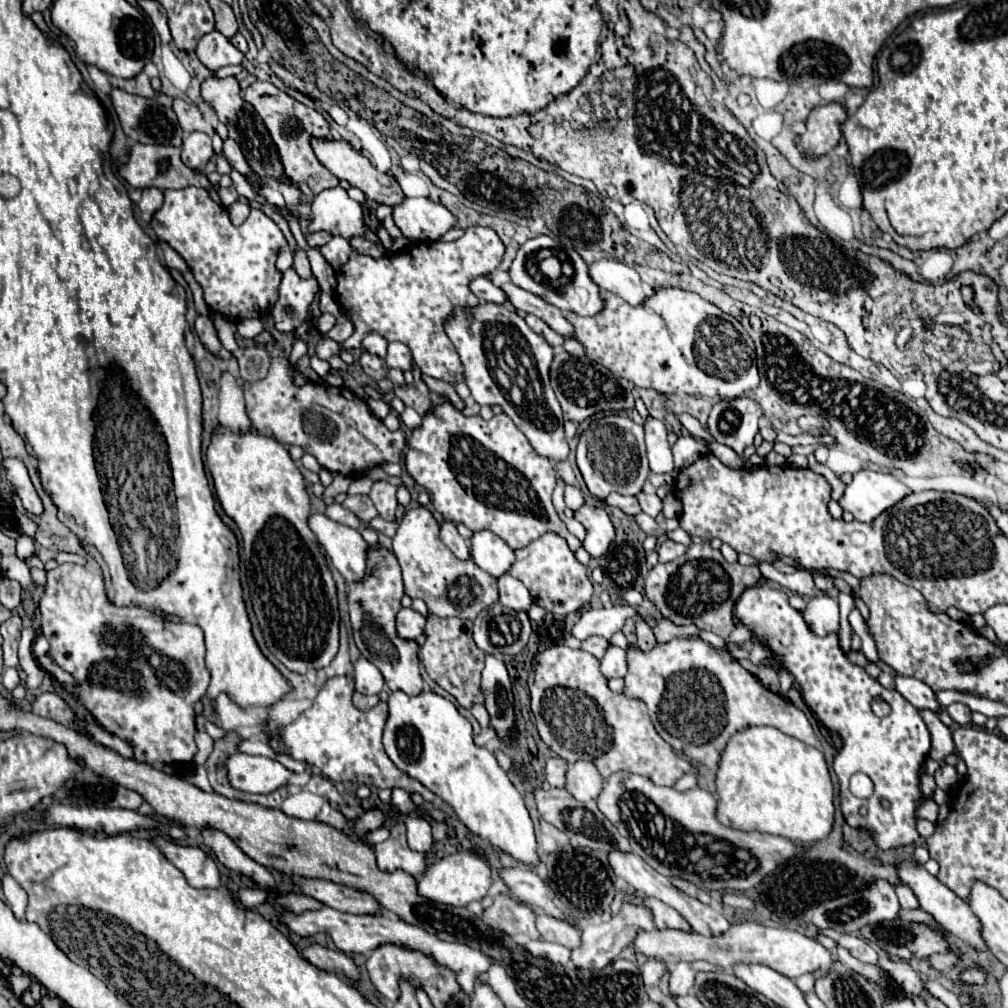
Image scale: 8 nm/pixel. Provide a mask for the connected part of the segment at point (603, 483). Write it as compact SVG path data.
M623 415L603 417L599 421L593 421L583 431L577 445L577 465L591 495L603 499L613 491L621 495L641 493L641 487L651 473L645 457L643 439L645 439L643 427L639 427L629 417L623 417Z

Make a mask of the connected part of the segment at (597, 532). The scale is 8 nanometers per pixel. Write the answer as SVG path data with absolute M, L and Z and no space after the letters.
M583 505L581 509L575 511L575 519L579 523L583 523L587 535L583 541L585 551L595 557L601 559L605 557L605 553L609 551L609 547L615 541L615 527L611 525L611 519L603 507L591 507L591 505Z

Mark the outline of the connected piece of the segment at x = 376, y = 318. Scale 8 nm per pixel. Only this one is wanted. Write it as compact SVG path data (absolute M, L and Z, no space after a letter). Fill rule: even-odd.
M469 227L465 235L457 241L423 241L423 243L409 243L405 253L399 255L385 255L379 259L351 253L347 265L341 267L337 273L337 299L345 313L349 315L355 331L349 339L341 343L341 349L359 349L361 341L367 333L379 333L387 341L401 341L413 351L413 359L423 375L447 381L451 385L463 381L463 365L459 355L445 333L447 319L453 317L455 307L475 307L479 299L471 293L469 283L479 275L489 275L503 259L505 245L501 243L499 235L487 227Z

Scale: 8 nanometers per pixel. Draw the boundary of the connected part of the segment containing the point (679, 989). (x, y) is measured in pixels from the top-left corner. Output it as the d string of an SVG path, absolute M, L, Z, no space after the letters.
M705 961L673 965L671 967L671 977L669 977L669 993L673 997L687 995L689 989L693 987L693 979L695 979L697 971L713 971L713 965L705 963Z

